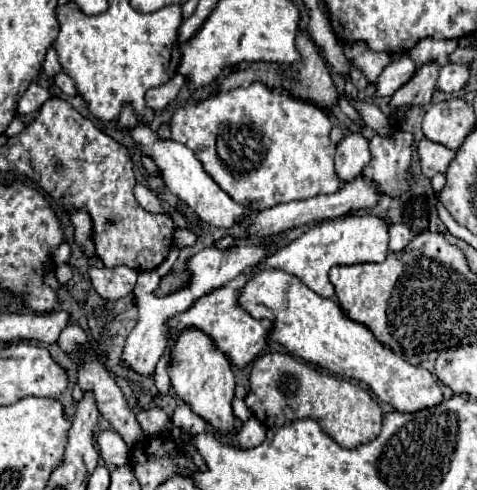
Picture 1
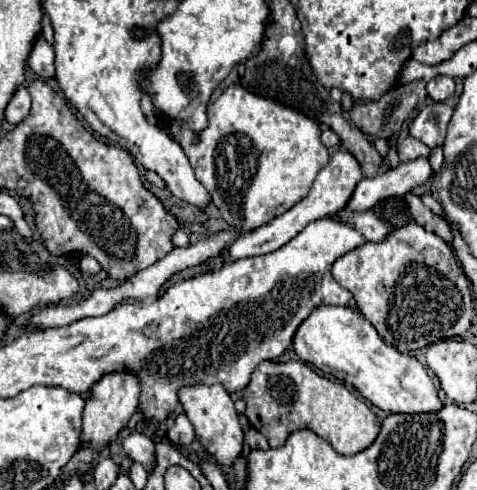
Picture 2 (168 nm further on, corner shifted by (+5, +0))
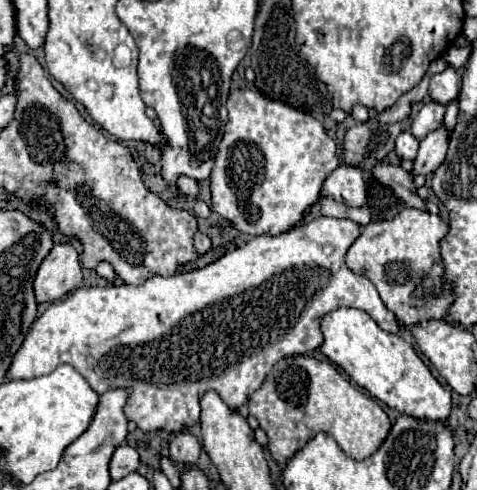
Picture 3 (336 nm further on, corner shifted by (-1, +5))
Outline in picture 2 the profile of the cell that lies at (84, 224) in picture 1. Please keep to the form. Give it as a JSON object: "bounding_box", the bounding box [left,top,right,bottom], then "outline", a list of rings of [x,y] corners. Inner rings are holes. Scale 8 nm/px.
{"bounding_box":[79,255,101,275],"outline":[[[81,255],[79,267],[83,273],[89,273],[89,275],[97,275],[101,271],[101,265],[93,257],[85,257],[85,255]]]}

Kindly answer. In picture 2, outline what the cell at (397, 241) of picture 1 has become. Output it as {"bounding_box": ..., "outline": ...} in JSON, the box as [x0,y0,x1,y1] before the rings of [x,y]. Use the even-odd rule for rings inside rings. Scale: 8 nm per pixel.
{"bounding_box":[333,209,391,241],"outline":[[[343,209],[333,219],[337,219],[339,223],[345,223],[345,225],[351,225],[367,241],[381,241],[391,231],[373,211],[351,211],[351,209]]]}

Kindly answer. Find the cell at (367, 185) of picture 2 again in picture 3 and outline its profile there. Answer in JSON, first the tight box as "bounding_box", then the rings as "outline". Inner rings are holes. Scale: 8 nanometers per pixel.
{"bounding_box":[411,126,447,176],"outline":[[[441,126],[439,130],[427,134],[425,140],[421,140],[419,146],[419,154],[413,160],[413,168],[411,168],[411,176],[429,176],[433,174],[445,160],[447,154],[447,130],[445,126]]]}

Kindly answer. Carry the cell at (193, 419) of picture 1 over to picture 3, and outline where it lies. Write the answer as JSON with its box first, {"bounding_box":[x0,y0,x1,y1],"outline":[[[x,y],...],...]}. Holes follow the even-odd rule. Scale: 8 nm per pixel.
{"bounding_box":[169,430,201,466],"outline":[[[183,430],[183,432],[177,432],[169,442],[169,452],[171,452],[171,460],[185,466],[193,466],[199,458],[201,444],[189,430]]]}

